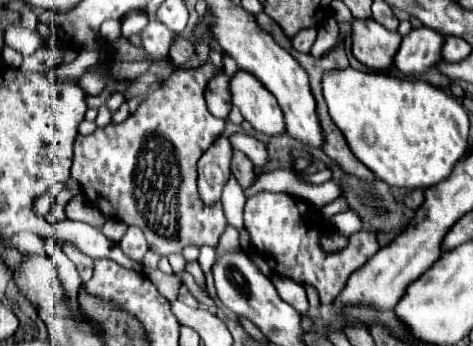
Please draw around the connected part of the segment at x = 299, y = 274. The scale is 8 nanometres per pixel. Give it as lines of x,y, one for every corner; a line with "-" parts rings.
260,192
254,198
248,198
244,208
244,228
250,232
256,254
262,254
272,270
298,284
316,286
322,304
331,303
344,290
348,276
362,268
380,248
376,236
356,232
350,236
348,248
336,254
326,254
320,246
320,234
324,230
320,214
304,200
284,192

